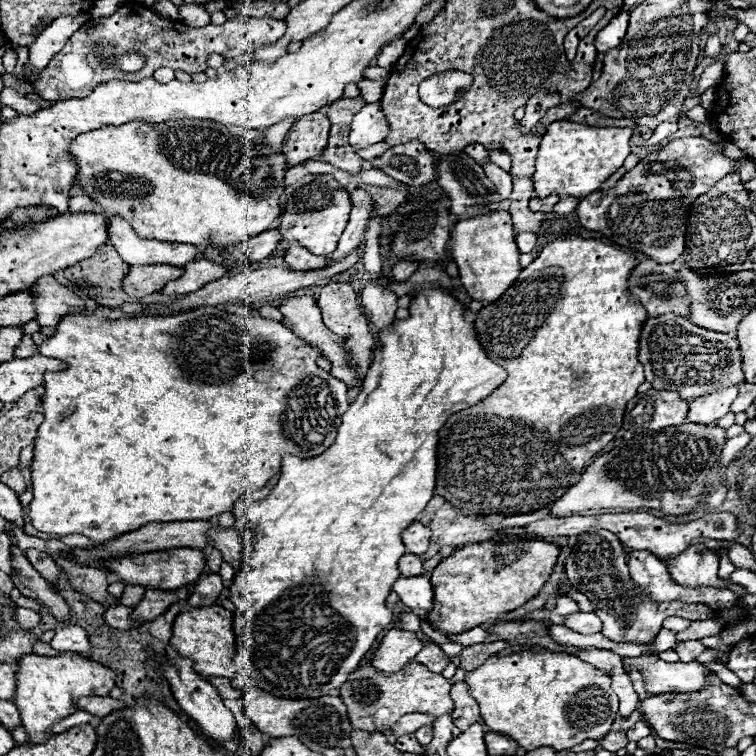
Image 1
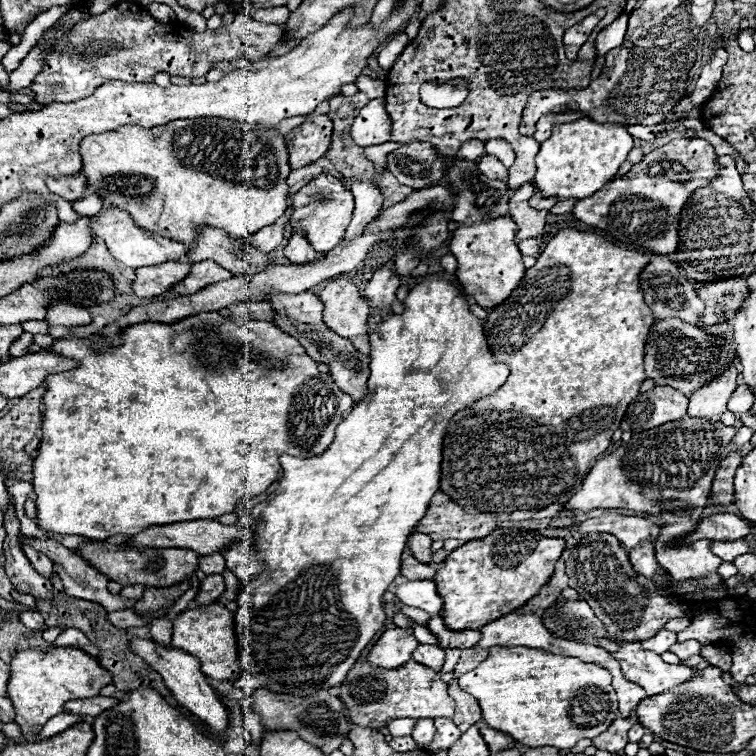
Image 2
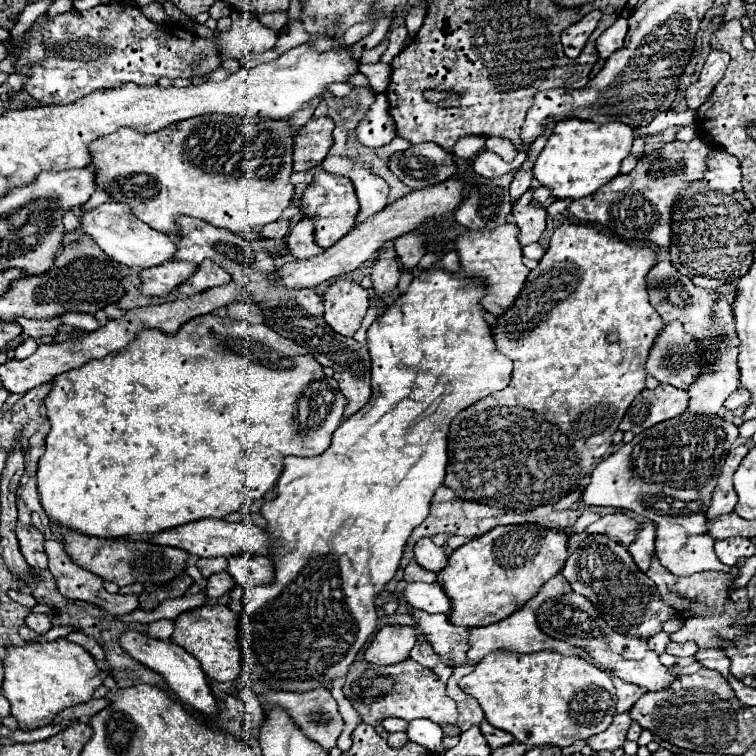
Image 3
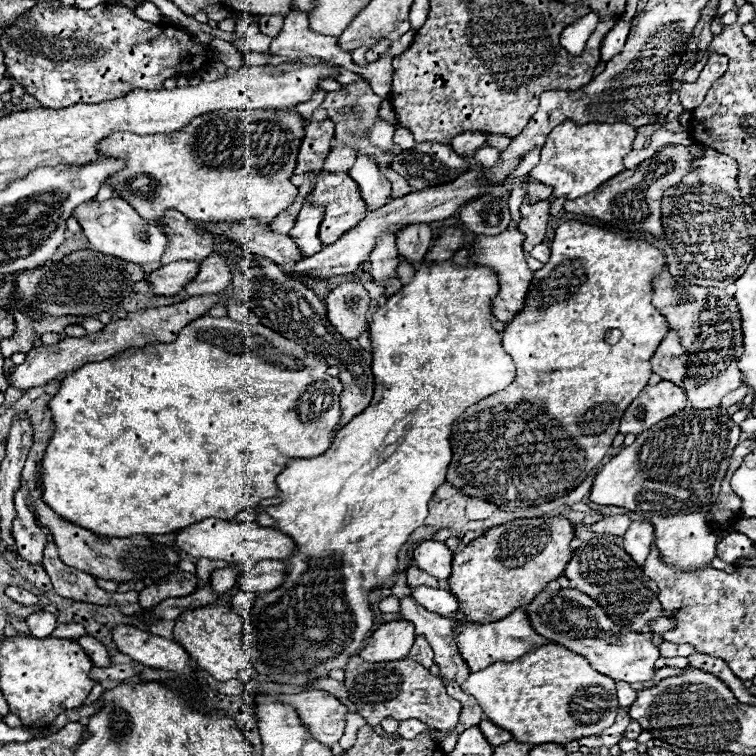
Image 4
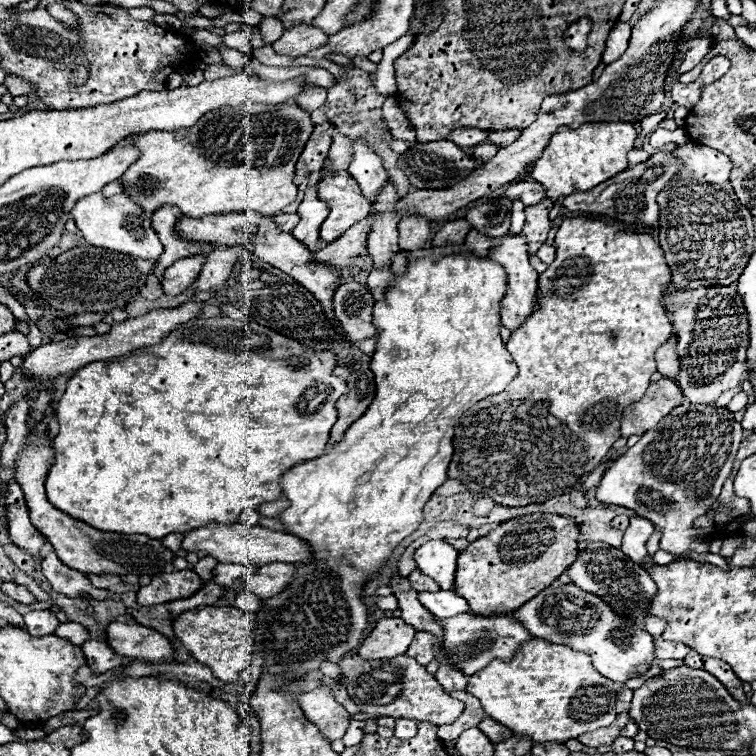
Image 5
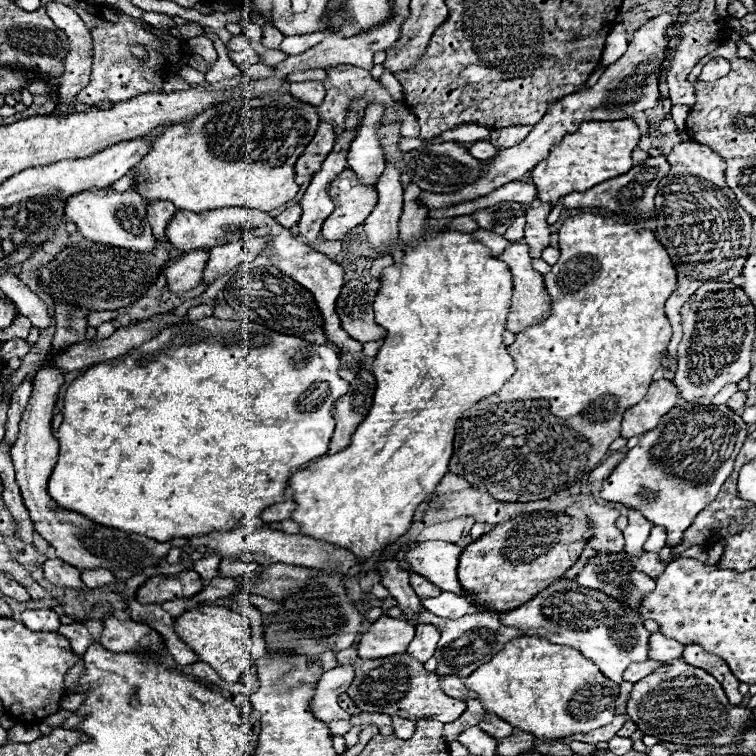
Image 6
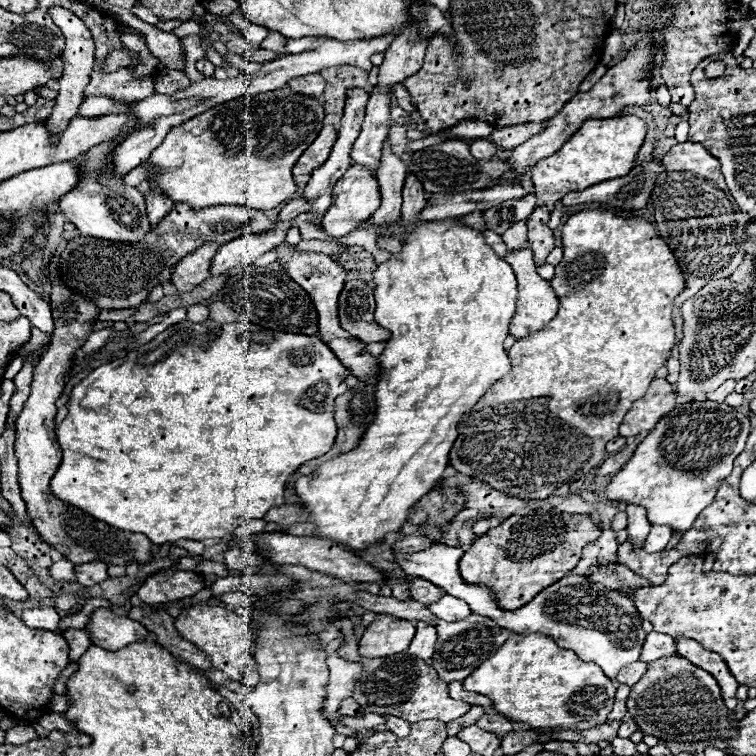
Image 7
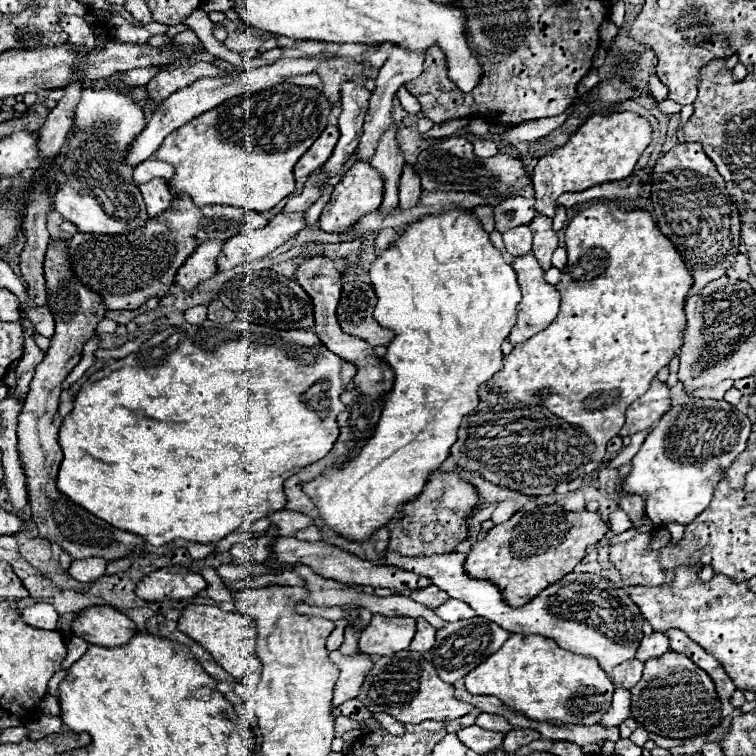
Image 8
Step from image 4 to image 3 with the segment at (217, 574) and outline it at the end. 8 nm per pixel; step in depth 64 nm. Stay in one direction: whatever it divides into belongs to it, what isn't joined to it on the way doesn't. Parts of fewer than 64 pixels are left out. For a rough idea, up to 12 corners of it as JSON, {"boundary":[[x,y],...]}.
{"boundary":[[228,572],[208,578],[204,594],[218,598],[232,588]]}

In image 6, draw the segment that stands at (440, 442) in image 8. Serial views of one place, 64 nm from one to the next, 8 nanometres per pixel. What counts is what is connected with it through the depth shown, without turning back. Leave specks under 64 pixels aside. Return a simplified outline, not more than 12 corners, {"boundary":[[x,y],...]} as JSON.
{"boundary":[[470,234],[382,272],[372,408],[288,480],[360,564],[410,530],[456,420],[516,372],[512,274]]}

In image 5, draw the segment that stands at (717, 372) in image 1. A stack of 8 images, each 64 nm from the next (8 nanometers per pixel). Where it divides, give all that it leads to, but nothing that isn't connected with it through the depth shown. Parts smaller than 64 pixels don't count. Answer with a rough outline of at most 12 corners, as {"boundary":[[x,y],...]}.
{"boundary":[[670,336],[656,352],[656,368],[664,378],[676,378],[680,358]]}

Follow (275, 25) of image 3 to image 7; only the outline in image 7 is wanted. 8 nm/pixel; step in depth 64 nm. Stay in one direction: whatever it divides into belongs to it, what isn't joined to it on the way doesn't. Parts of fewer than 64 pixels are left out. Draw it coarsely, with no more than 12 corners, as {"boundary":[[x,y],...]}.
{"boundary":[[268,30],[260,48],[284,54],[282,34]]}

